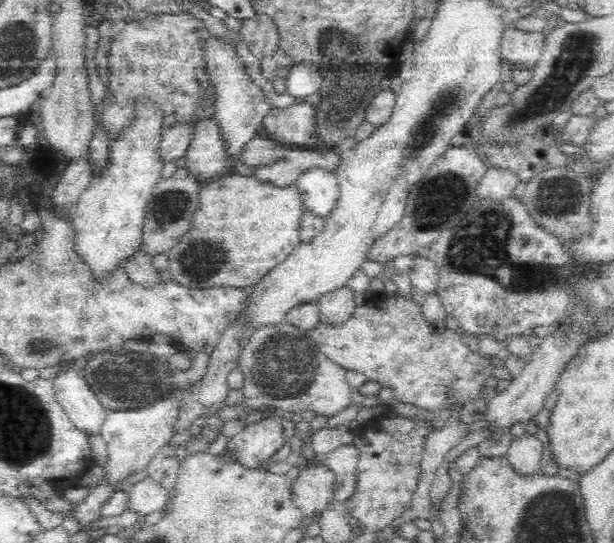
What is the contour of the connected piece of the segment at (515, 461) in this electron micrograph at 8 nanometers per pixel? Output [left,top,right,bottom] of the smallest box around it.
[506,434,544,477]

